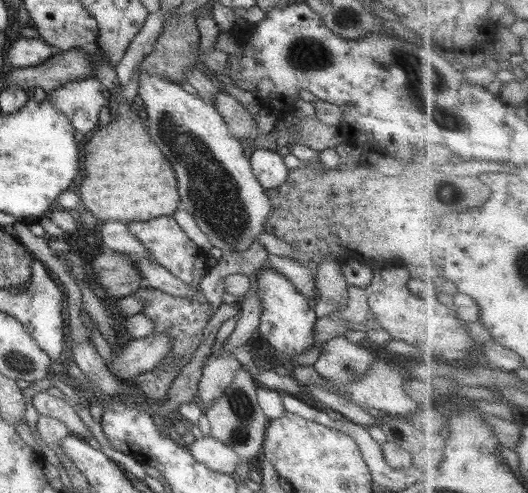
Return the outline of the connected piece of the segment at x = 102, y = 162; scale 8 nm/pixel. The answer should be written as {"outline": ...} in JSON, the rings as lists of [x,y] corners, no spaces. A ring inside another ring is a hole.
{"outline":[[[130,102],[119,105],[122,112],[118,117],[94,131],[82,148],[86,176],[80,182],[79,198],[100,223],[146,222],[162,216],[172,217],[181,201],[172,163],[152,141],[142,114],[130,107]]]}

